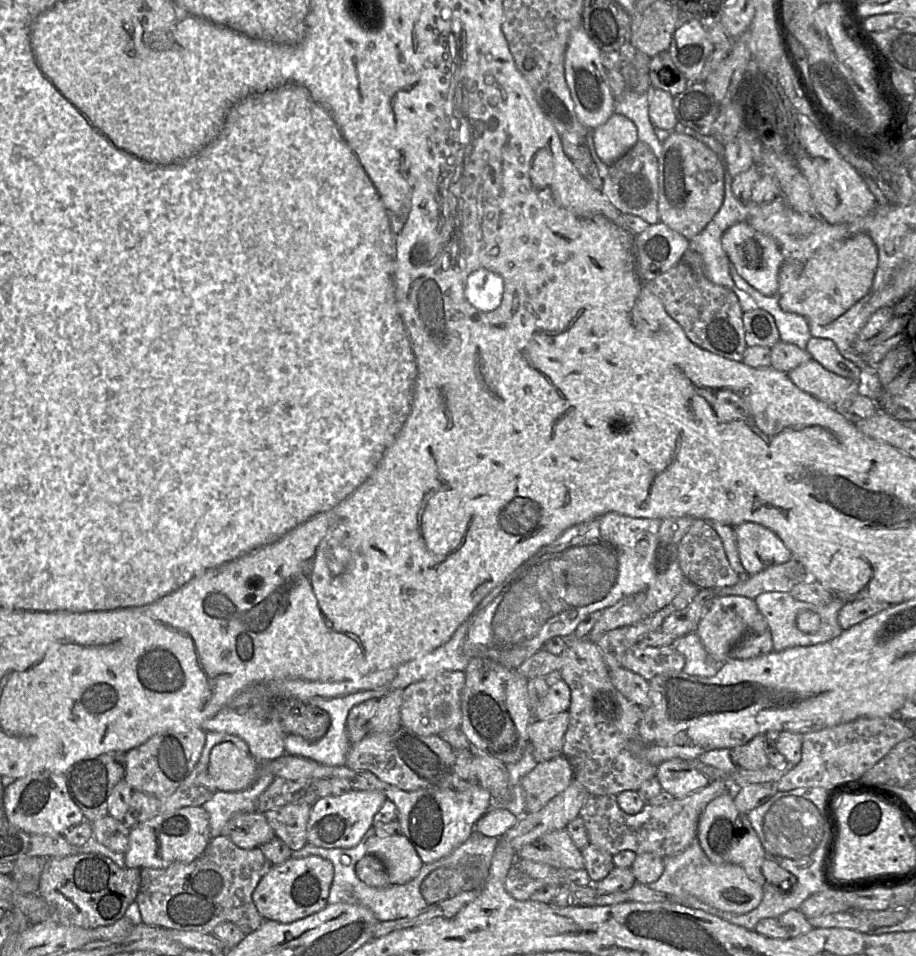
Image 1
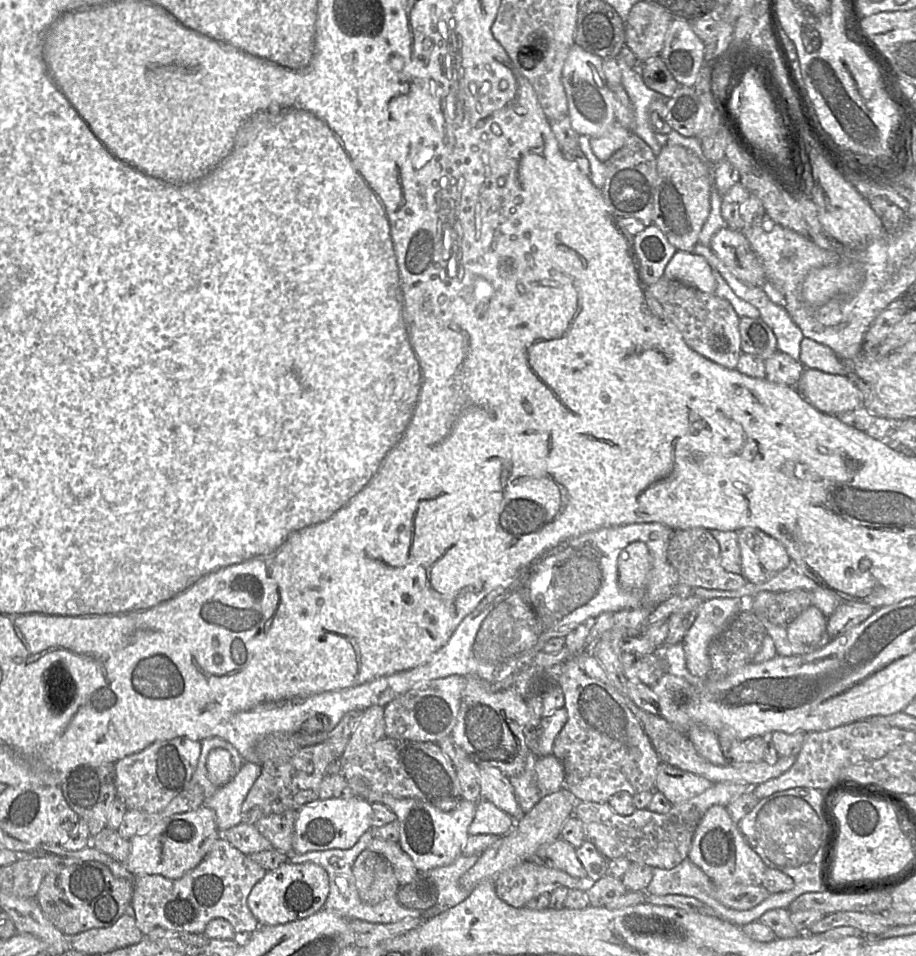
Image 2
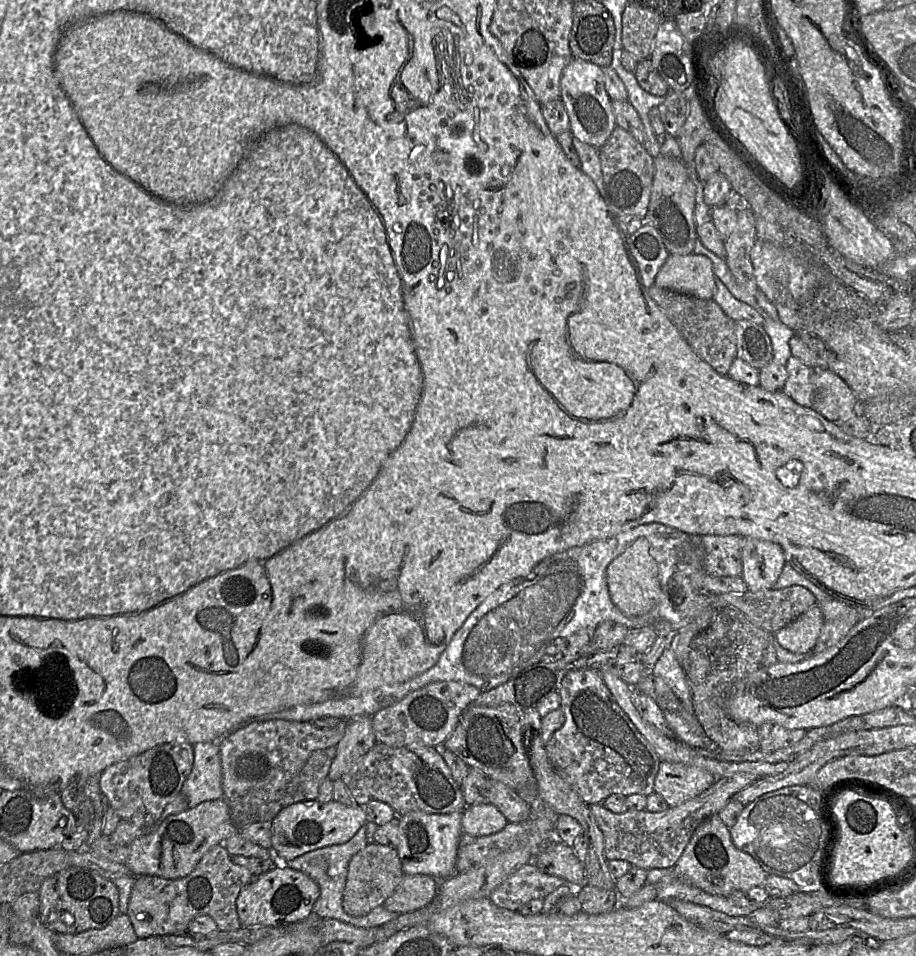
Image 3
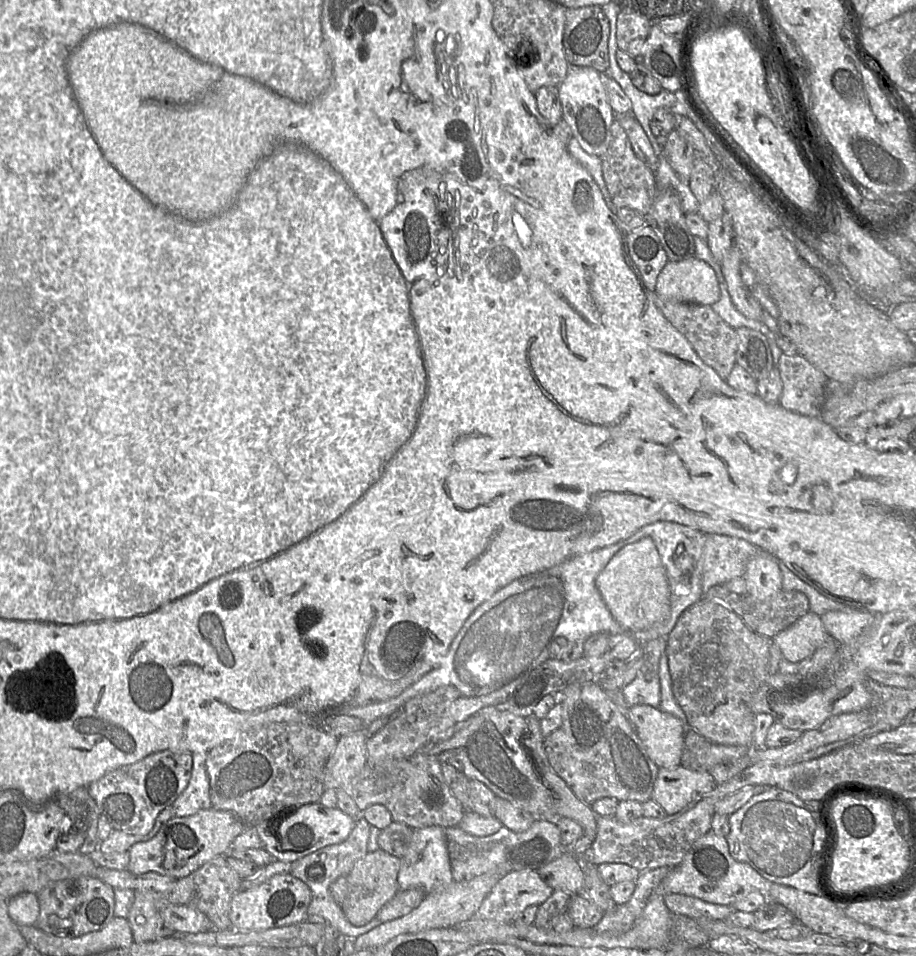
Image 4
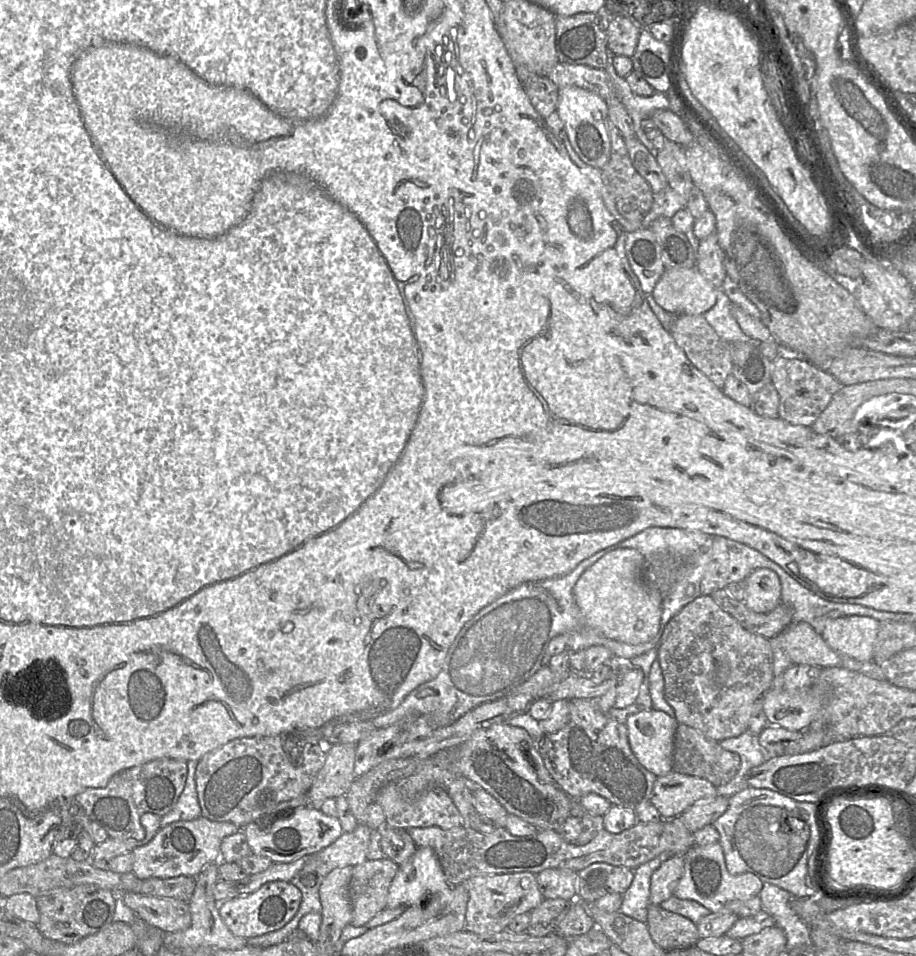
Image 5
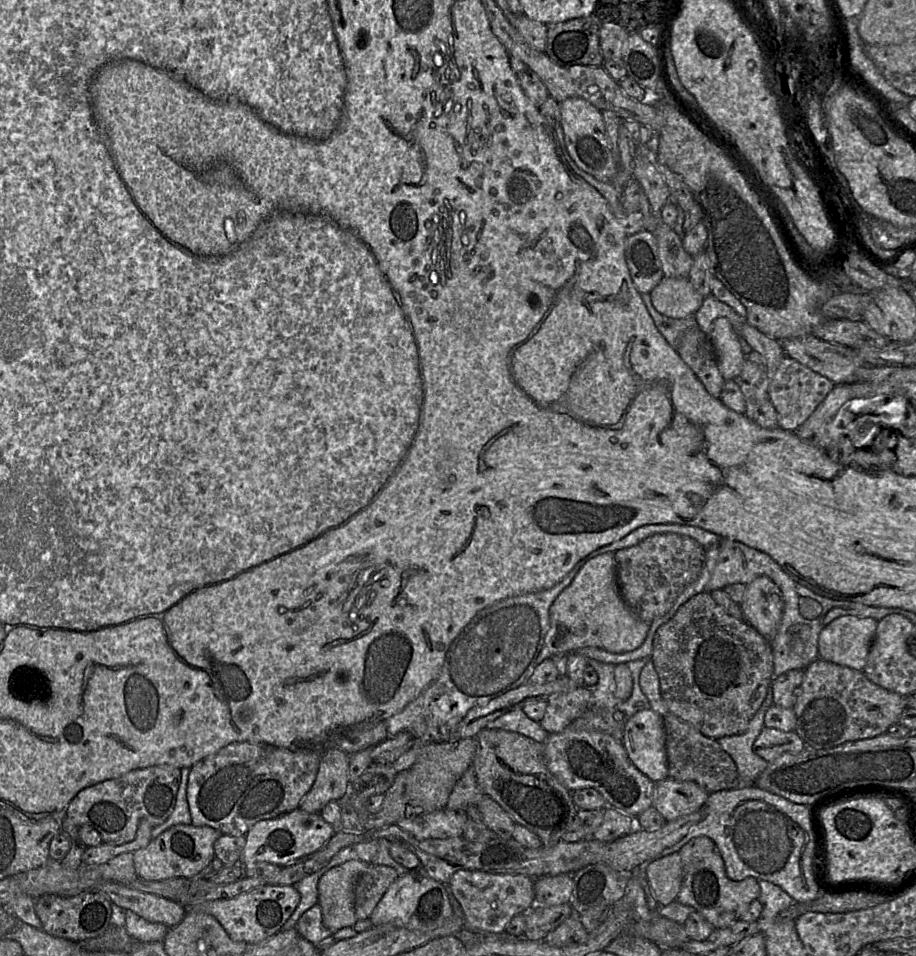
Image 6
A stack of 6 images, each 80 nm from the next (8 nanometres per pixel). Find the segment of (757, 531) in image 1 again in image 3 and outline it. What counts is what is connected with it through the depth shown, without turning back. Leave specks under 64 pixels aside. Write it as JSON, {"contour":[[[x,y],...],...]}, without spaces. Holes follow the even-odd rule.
{"contour":[[[744,537],[742,577],[750,591],[772,589],[786,563],[782,547],[774,542]]]}

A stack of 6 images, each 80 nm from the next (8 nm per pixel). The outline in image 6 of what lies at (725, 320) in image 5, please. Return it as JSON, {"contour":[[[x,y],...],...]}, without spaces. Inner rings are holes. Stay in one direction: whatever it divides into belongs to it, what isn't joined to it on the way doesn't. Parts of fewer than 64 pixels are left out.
{"contour":[[[711,294],[704,298],[701,307],[695,313],[694,318],[698,327],[707,335],[711,332],[716,319],[726,318],[738,334],[738,340],[744,355],[747,356],[753,351],[748,342],[741,336],[741,328],[745,322],[745,318],[739,316],[730,306],[719,301]]]}

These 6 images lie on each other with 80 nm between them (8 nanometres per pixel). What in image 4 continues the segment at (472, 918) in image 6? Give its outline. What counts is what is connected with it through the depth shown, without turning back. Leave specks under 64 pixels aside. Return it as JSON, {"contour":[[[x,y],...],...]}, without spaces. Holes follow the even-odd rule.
{"contour":[[[511,871],[503,875],[491,889],[476,915],[510,923],[528,906],[542,904],[553,892],[554,889],[542,880],[538,871]]]}

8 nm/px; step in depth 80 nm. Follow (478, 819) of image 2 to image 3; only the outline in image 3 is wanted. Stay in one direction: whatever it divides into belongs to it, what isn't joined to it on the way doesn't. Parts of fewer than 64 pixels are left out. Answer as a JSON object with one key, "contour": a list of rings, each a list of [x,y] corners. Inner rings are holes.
{"contour":[[[492,803],[466,806],[462,816],[462,831],[474,837],[488,836],[504,829],[506,817]]]}

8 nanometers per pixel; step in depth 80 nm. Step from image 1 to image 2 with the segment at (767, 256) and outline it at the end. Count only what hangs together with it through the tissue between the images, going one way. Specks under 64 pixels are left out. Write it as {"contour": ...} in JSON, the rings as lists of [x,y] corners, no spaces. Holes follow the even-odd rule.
{"contour":[[[721,228],[712,237],[710,248],[738,278],[763,287],[766,282],[763,265],[742,231]]]}

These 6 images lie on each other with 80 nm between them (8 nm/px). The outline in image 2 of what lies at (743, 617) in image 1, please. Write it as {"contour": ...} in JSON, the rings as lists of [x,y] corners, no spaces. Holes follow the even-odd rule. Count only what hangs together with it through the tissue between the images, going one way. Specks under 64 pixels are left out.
{"contour":[[[712,598],[705,600],[690,629],[682,640],[688,671],[707,678],[710,671],[709,647],[744,609],[739,598]]]}

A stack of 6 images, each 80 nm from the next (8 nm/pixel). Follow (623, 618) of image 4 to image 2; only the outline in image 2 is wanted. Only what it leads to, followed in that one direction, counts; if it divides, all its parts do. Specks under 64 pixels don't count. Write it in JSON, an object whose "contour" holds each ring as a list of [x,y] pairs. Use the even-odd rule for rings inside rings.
{"contour":[[[630,543],[619,555],[618,581],[623,590],[644,589],[651,570],[651,559],[646,543]]]}

